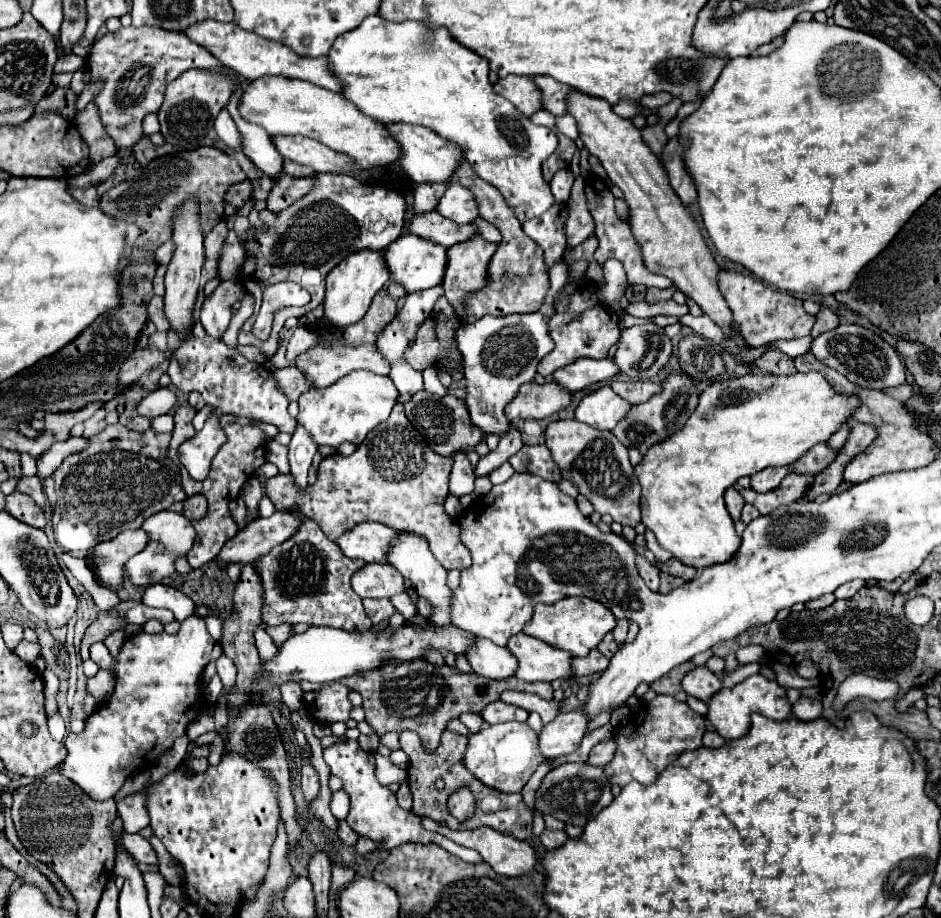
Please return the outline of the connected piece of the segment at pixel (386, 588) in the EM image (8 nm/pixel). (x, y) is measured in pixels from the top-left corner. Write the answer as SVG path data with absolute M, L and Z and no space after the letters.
M376 562L364 564L360 570L356 570L356 574L352 576L352 588L360 598L390 598L396 592L406 591L404 578L394 566L376 564Z

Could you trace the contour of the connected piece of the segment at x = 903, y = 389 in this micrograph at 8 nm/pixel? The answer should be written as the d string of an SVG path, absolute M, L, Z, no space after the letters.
M902 384L902 386L898 386L898 388L882 390L882 392L888 394L888 396L892 396L892 398L896 398L896 400L900 400L900 402L906 402L906 400L914 394L914 386L910 386L910 384Z

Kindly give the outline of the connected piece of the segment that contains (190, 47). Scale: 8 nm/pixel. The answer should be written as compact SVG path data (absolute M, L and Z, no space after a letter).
M128 26L116 32L104 34L94 42L86 66L92 74L88 86L102 82L102 88L94 96L94 104L100 112L106 134L114 140L116 148L134 148L142 138L144 116L158 112L164 102L168 82L176 80L190 68L206 68L220 72L222 64L202 46L188 40L186 34L160 30L156 26Z

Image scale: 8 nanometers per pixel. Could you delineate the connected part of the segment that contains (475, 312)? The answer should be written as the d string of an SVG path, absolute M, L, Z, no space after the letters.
M460 162L456 166L450 184L462 184L462 186L470 188L474 198L476 198L480 216L484 220L488 220L490 224L494 224L496 228L500 228L500 232L502 232L502 242L498 244L498 250L494 252L492 264L488 264L486 286L464 296L464 312L456 316L458 322L470 324L470 322L482 318L484 314L528 314L528 312L538 312L540 306L544 304L544 298L546 298L548 288L550 288L548 272L546 272L546 266L544 266L544 254L542 254L540 246L536 242L532 242L532 238L528 238L522 232L522 224L518 222L514 212L508 208L502 194L492 184L480 180L476 176L476 172L470 168L468 162Z

